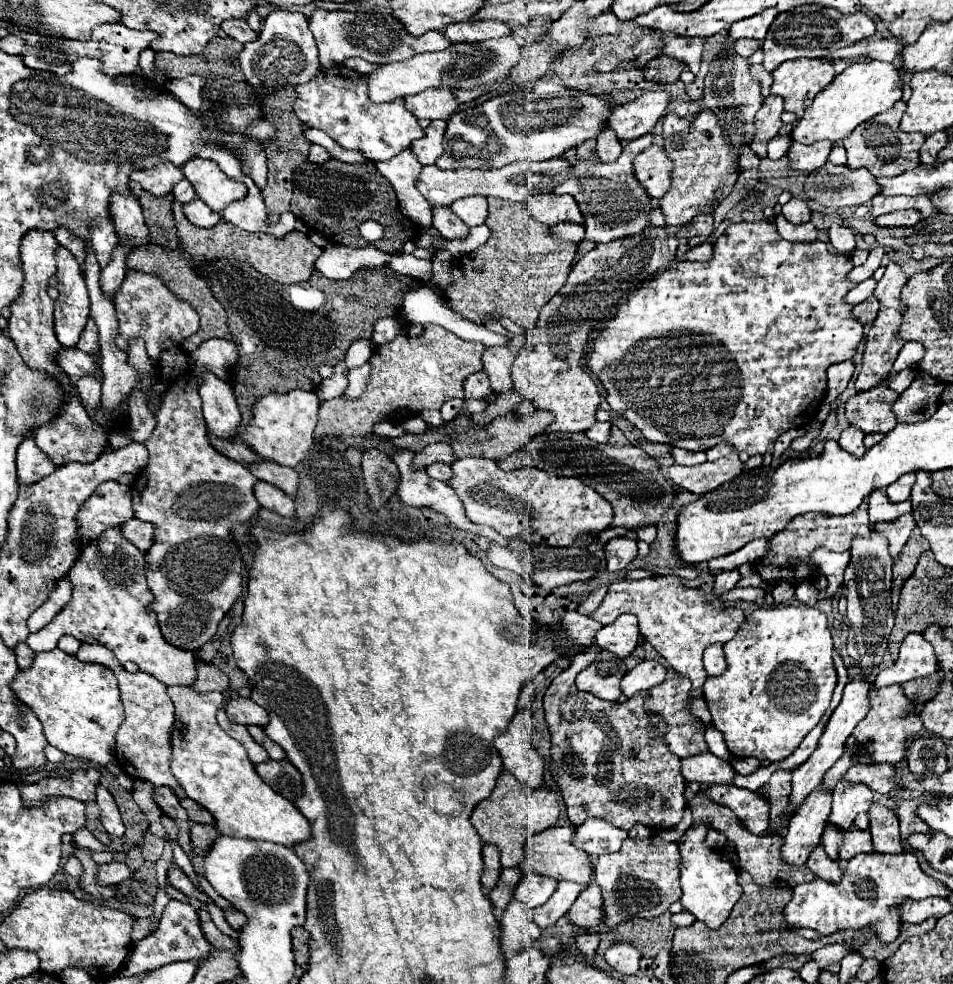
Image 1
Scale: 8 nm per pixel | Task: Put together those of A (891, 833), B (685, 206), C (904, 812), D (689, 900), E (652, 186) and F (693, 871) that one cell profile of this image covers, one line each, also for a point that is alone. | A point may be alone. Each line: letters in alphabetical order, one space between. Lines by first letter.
A
B
C
D F
E

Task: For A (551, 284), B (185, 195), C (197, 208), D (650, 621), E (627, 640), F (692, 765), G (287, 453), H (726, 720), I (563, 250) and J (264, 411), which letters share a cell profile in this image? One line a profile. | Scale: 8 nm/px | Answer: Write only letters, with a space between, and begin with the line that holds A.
A I
B
C
D
E
F
G J
H

